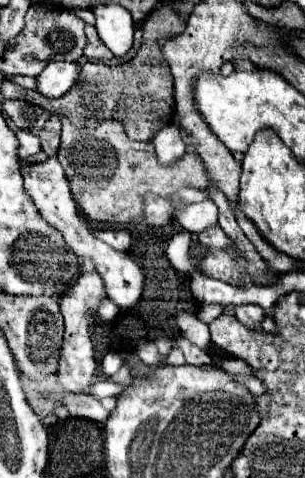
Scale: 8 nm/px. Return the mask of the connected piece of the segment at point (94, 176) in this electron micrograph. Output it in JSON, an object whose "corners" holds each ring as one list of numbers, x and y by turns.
{"corners":[[60,116,62,122,62,148,58,150,60,164,66,172,66,178,70,182,74,200,84,216,98,222,110,222,110,224,138,224,144,214,144,198,146,194,156,194,162,198,170,198,178,188,194,186,194,188,206,188,206,170,198,156,186,154,182,162,162,166,158,164,154,156,152,142,134,142,126,136,124,126,116,120,98,122,98,126,76,126,68,116]]}

